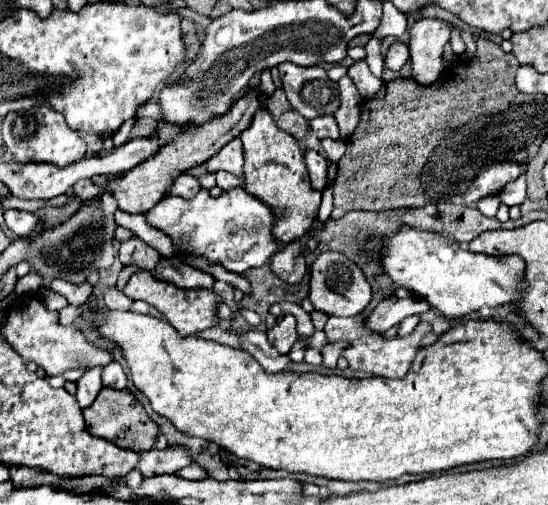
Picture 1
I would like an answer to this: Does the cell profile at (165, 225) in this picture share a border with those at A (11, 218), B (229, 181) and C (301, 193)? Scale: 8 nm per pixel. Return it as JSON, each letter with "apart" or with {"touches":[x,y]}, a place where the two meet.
{"A":"apart","B":{"touches":[232,188]},"C":{"touches":[270,210]}}

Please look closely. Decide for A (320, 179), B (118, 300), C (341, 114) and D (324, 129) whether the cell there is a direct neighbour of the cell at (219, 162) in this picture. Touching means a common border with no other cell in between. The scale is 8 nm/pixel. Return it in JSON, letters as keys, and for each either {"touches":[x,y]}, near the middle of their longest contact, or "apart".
{"A":"apart","B":"apart","C":"apart","D":"apart"}

